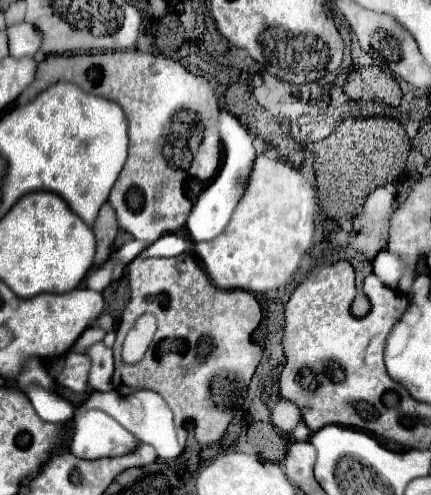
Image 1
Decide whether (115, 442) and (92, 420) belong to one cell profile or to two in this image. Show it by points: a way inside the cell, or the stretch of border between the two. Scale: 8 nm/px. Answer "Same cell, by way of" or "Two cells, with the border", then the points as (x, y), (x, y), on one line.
Same cell, by way of (117, 440)

